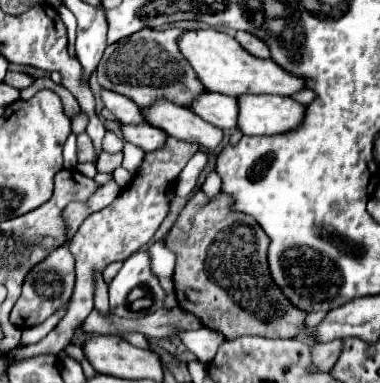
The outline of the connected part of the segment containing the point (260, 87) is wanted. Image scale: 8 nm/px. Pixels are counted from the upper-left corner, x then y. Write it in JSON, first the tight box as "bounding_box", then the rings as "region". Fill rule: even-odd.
{"bounding_box":[177,28,305,96],"region":[[[201,28],[201,30],[189,30],[183,32],[177,38],[177,46],[181,54],[189,60],[193,66],[197,78],[209,92],[219,92],[227,96],[241,96],[241,94],[279,94],[279,96],[291,96],[305,88],[305,80],[297,78],[277,64],[273,60],[259,60],[245,52],[237,40],[225,32],[217,32],[213,28]]]}

